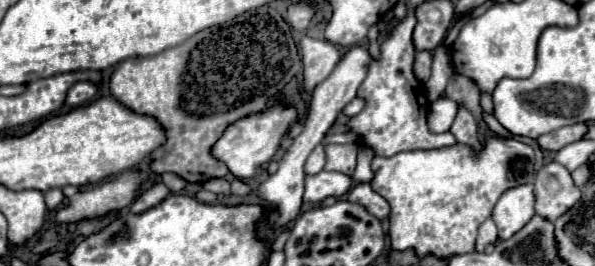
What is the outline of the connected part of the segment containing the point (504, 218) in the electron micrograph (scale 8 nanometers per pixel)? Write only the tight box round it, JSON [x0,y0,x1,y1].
[493,185,535,239]

